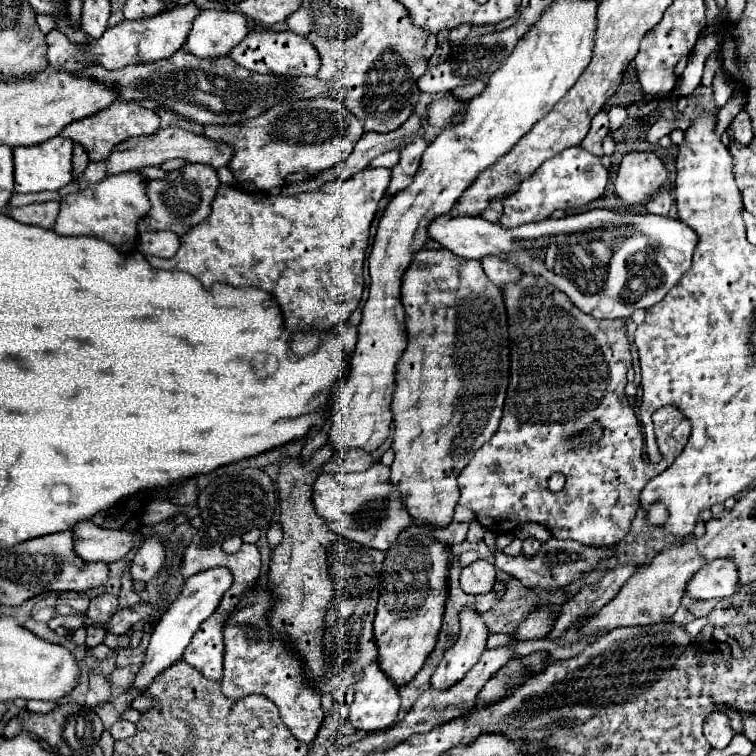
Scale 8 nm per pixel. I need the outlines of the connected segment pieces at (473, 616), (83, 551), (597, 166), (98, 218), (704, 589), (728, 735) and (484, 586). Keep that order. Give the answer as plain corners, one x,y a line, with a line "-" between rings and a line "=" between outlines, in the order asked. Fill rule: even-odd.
464,608
460,614
460,636
446,650
442,662
432,674
432,680
430,680
432,688
448,690
458,680
462,680
486,650
486,636
488,636
488,630
480,614
472,612
470,608
=
90,520
74,526
76,552
88,562
118,562
136,546
138,530
104,530
=
572,146
560,152
558,156
546,160
530,178
526,178
520,188
504,198
504,212
500,218
500,226
516,228
530,222
540,222
552,216
554,210
574,210
584,208
590,202
602,198
604,188
608,184
608,170
602,166
602,160
592,152
=
126,172
108,176
104,182
64,196
60,200
60,216
54,222
54,232
62,236
96,236
114,248
134,248
138,238
136,224
150,208
148,198
144,196
144,184
146,178
136,172
=
714,560
704,564
686,584
686,594
696,600
710,600
710,598
726,598
732,596
738,584
736,568
732,560
=
714,712
712,716
708,716
708,720
704,722
704,736
712,748
724,750
734,738
734,730
730,726
728,716
722,712
=
476,560
474,564
462,568
460,586
466,594
488,594
496,582
496,566
486,560

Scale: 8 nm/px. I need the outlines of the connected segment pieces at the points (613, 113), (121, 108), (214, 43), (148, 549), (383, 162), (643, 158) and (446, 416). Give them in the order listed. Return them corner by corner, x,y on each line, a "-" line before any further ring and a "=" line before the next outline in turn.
612,106
608,110
608,116
610,116
610,130
618,130
624,124
624,120
628,118
626,108
622,108
622,106
=
116,100
110,108
98,112
94,116
88,116
88,118
82,118
82,120
68,124
60,134
64,138
70,138
70,140
82,144
92,162
102,162
110,156
114,146
118,146
118,144
126,142
128,138
134,138
134,136
152,136
158,130
160,130
160,116
156,114
156,110
146,110
138,102
=
202,10
192,24
184,48
202,58
216,58
228,54
246,34
244,14
=
148,536
142,540
130,568
132,580
148,582
164,564
164,546
156,536
=
390,150
390,152
384,152
380,156
376,156
370,166
386,166
386,168
392,168
394,164
398,164
398,158
400,158
400,152
398,150
=
631,152
616,172
616,194
628,204
646,202
658,194
668,178
662,160
653,152
=
444,248
418,250
404,272
402,306
406,312
408,346
398,360
396,390
392,400
394,464
390,482
398,486
400,498
416,524
446,528
452,522
460,498
456,484
462,468
496,432
508,388
508,322
502,290
484,276
478,260
464,260

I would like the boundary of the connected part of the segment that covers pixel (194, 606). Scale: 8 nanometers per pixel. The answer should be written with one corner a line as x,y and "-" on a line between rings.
210,568
210,570
204,570
192,578
188,578
184,582
184,588
182,592
178,594
178,598
172,602
172,606
168,606
168,610
164,612
164,616
160,616
160,620
156,622
154,630
152,630
152,636
150,636
150,644
148,644
148,652
146,652
146,660
144,660
144,666
142,670
138,672
132,688
136,694
142,694
144,688
148,688
148,684
156,678
156,674
160,674
164,668
170,668
172,664
176,664
186,646
190,644
194,632
198,630
198,626
210,616
214,614
214,610
218,608
224,592
232,586
232,572
228,568

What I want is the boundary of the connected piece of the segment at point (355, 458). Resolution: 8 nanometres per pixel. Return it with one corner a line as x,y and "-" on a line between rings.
352,450
346,456
334,454
318,472
362,472
372,464
374,464
374,458
370,454
362,450

